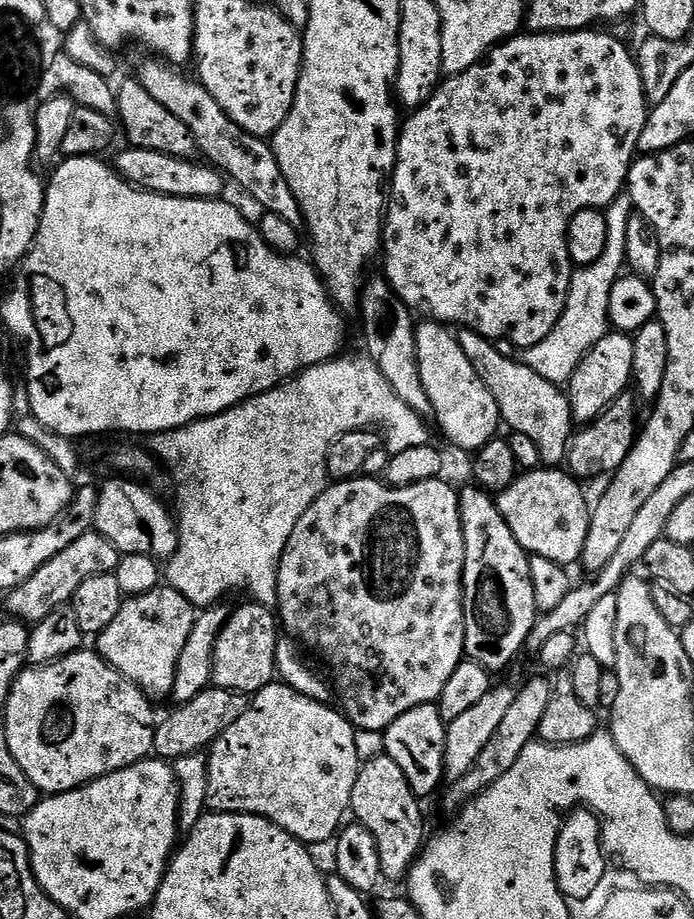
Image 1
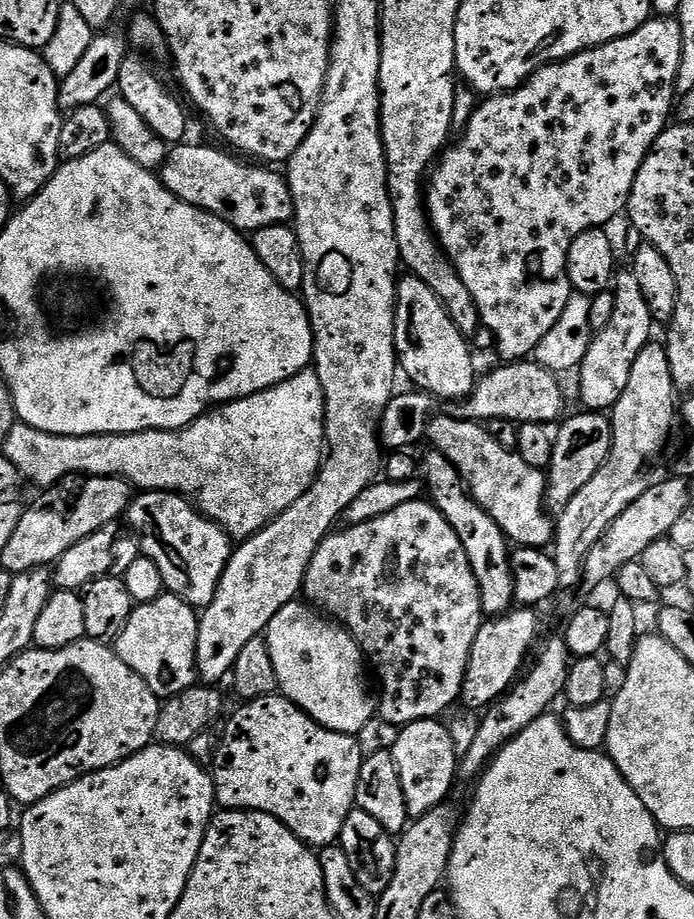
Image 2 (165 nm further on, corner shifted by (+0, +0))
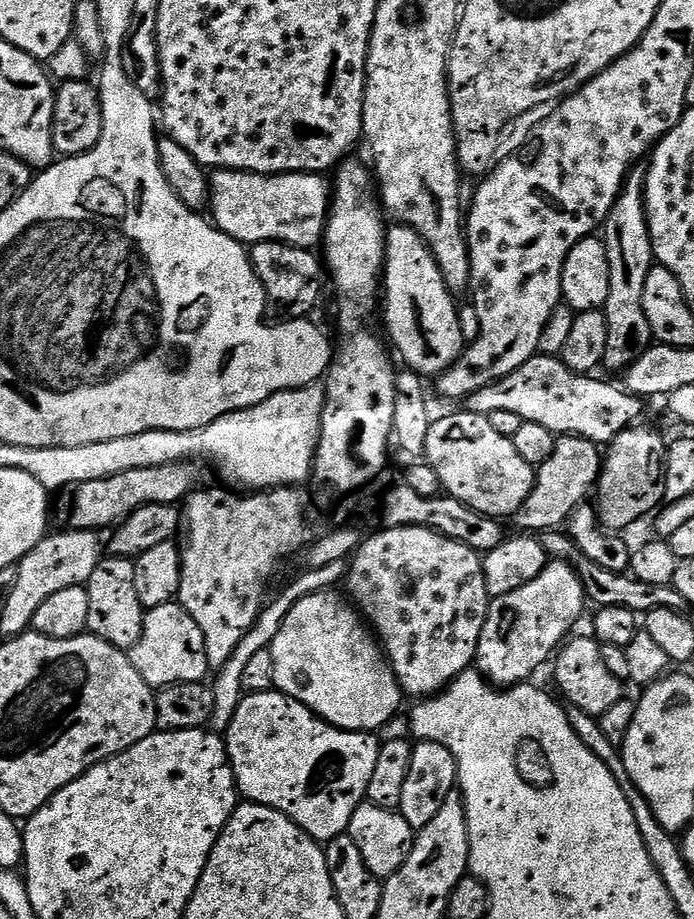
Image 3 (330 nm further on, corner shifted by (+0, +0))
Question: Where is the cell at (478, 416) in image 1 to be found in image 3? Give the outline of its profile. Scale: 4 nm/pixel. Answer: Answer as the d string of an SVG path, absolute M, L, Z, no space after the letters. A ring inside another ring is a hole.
M397 223L387 229L384 238L382 273L382 312L388 323L387 339L400 351L411 371L421 378L439 377L448 371L466 347L459 326L458 304L442 278L442 270L426 242L407 224Z

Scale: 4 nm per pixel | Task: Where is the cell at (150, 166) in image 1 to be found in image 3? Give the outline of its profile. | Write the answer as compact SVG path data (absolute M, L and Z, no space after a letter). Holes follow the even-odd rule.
M217 168L210 176L211 219L227 236L245 246L280 240L283 244L315 249L324 239L332 202L329 181L324 179L315 172L283 172L267 176Z

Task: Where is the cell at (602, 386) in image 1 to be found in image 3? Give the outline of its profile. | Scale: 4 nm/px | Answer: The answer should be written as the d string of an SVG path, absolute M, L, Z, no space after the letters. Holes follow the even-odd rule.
M640 166L628 173L620 197L602 225L606 258L610 262L610 294L602 309L608 320L603 367L617 374L627 370L653 343L650 322L646 322L646 310L642 310L642 286L646 286L646 274L650 274L654 263L648 215L644 213L645 175Z

